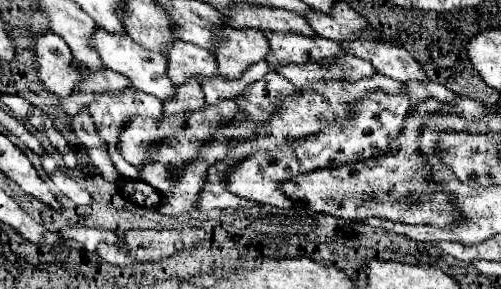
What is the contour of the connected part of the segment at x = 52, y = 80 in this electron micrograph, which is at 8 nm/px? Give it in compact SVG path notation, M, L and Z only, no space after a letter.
M53 32L33 36L33 42L37 78L59 98L69 96L73 84L77 84L77 70L73 68L73 56L67 42Z

